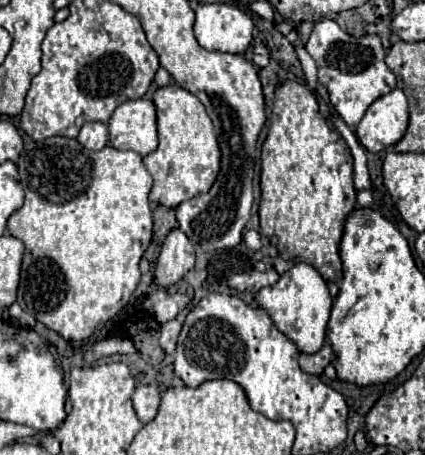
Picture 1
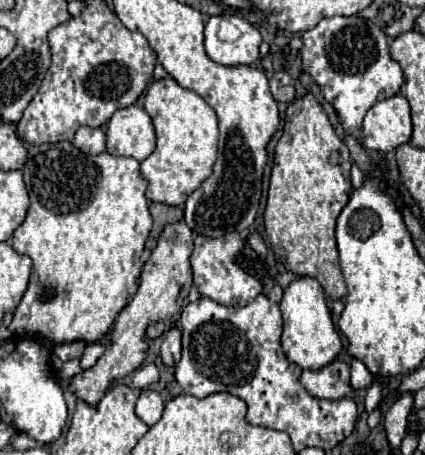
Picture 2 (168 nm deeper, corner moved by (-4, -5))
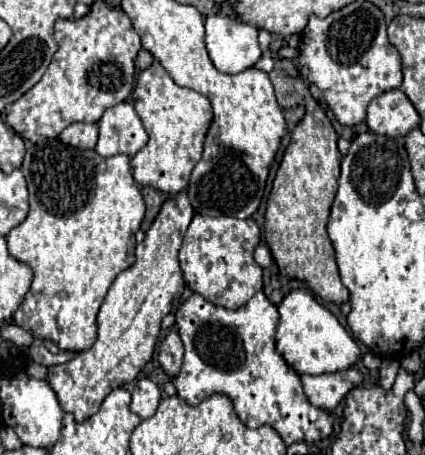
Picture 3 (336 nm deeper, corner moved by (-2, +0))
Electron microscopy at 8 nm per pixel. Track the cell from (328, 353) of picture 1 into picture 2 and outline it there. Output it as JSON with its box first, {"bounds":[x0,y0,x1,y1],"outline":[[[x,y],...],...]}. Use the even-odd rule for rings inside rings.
{"bounds":[302,359,354,399],"outline":[[[334,359],[322,369],[316,371],[302,371],[302,385],[306,391],[320,399],[340,399],[340,397],[352,397],[354,389],[348,385],[350,379],[350,367],[342,359]]]}

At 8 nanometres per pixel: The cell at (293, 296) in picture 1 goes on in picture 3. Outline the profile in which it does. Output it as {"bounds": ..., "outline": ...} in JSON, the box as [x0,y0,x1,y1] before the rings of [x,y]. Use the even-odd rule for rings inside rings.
{"bounds":[276,290,358,374],"outline":[[[292,290],[278,306],[278,312],[280,322],[276,332],[276,350],[298,374],[340,372],[352,368],[358,362],[358,342],[342,328],[330,310],[318,304],[316,298],[306,290]]]}

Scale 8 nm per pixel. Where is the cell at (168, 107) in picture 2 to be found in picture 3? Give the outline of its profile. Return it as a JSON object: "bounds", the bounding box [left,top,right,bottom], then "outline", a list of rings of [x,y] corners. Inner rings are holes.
{"bounds":[130,60,212,196],"outline":[[[158,60],[152,66],[138,70],[132,90],[134,110],[140,116],[150,140],[130,158],[130,170],[140,186],[158,188],[170,196],[176,196],[188,186],[192,168],[202,158],[204,134],[212,120],[212,108],[204,94],[178,86]]]}

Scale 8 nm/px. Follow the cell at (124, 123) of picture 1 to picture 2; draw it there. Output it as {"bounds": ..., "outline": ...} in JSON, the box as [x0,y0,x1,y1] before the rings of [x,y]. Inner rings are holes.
{"bounds":[106,105,156,161],"outline":[[[140,105],[118,109],[106,125],[106,151],[144,161],[156,149],[154,125]]]}

